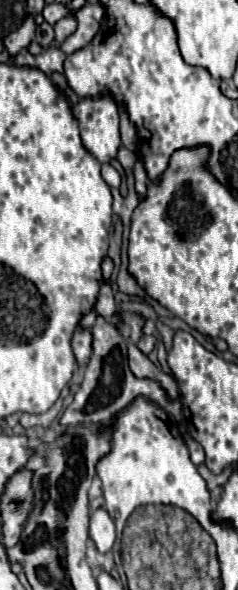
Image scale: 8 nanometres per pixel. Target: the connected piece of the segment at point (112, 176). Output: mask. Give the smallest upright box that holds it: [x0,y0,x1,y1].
[102,163,120,187]

